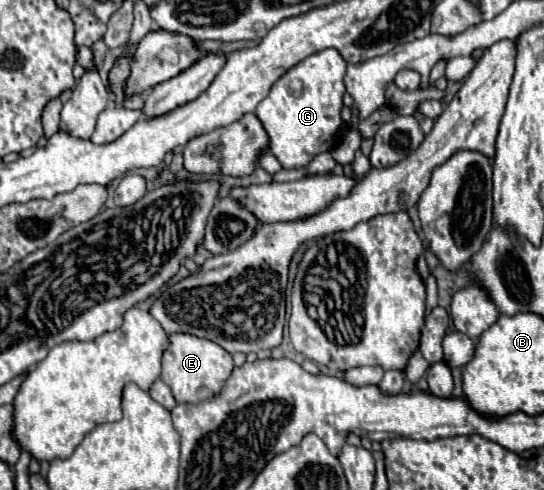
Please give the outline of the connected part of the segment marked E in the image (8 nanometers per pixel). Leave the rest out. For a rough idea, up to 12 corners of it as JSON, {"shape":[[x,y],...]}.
{"shape":[[169,335],[161,379],[177,403],[221,393],[233,357],[195,335]]}

